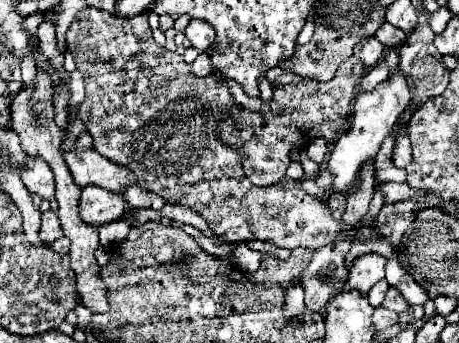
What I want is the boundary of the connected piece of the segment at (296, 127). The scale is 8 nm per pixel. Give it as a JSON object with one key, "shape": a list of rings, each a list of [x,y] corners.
{"shape":[[[350,57],[348,61],[340,63],[336,77],[326,83],[286,73],[286,83],[272,85],[274,89],[282,87],[282,97],[274,97],[272,103],[263,102],[262,111],[234,109],[230,117],[218,121],[218,135],[224,143],[242,149],[242,165],[252,183],[260,187],[278,183],[286,175],[290,165],[290,147],[294,143],[302,147],[306,141],[316,137],[326,137],[332,141],[346,129],[346,119],[350,117],[356,97],[356,85],[362,81],[362,77],[364,65],[358,57]]]}

